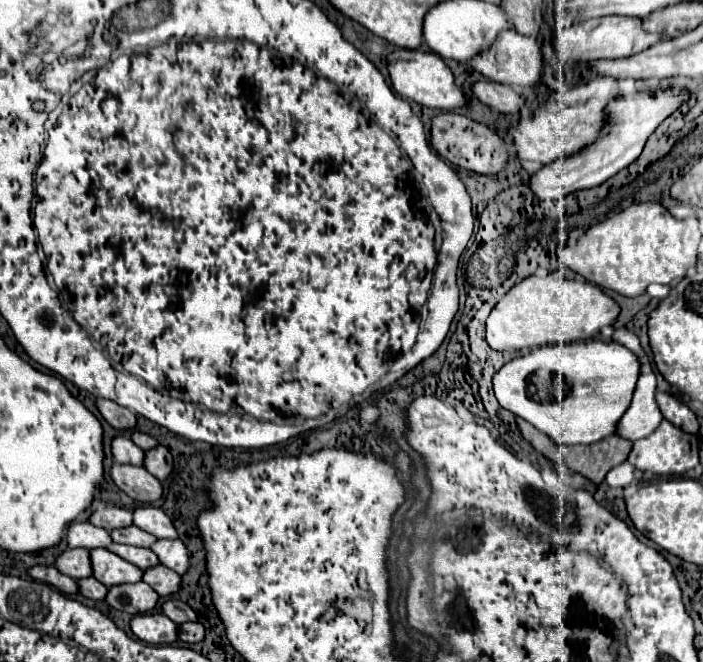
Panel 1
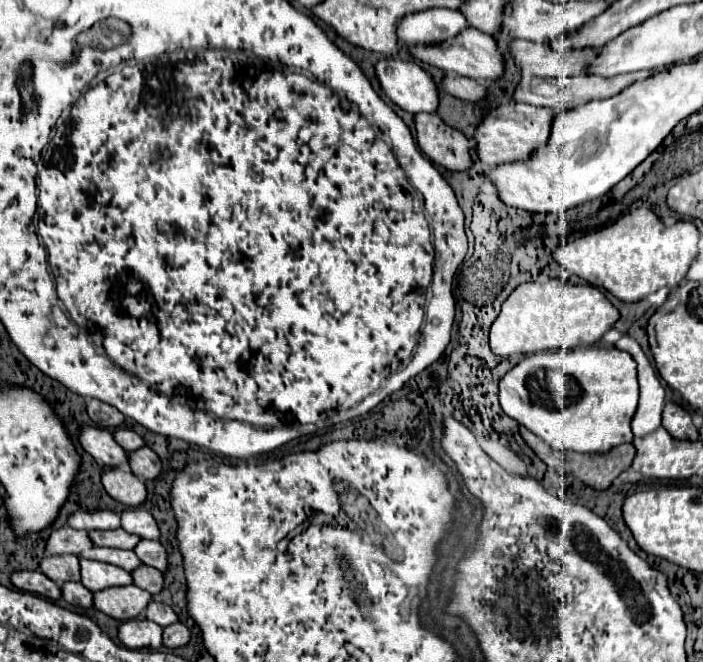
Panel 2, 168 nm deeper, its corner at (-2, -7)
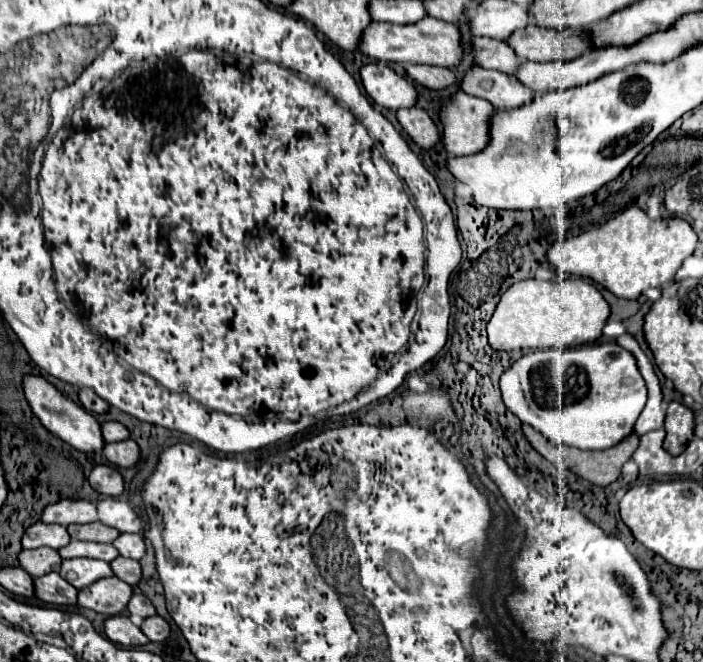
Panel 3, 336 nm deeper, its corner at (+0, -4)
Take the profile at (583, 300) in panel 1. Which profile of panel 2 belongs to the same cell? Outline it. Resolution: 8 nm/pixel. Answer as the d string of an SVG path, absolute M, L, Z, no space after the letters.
M559 280L527 282L503 302L489 334L491 352L497 356L535 354L545 350L569 350L595 344L619 320L619 310L605 294L589 284L567 284Z

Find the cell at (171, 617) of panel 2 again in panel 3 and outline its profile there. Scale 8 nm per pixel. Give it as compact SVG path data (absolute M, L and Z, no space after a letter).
M133 595L129 599L129 605L127 605L127 611L137 617L137 619L145 619L145 617L151 617L155 615L155 607L151 605L151 601L145 597L145 595Z

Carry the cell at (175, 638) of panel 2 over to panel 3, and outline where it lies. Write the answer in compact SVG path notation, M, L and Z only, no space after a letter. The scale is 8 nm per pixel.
M153 615L149 619L143 619L143 623L139 625L139 629L147 635L149 641L163 641L163 639L169 637L169 625L159 615Z

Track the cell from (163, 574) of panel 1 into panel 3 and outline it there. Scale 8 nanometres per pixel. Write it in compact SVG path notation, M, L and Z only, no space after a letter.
M117 557L111 561L111 571L115 577L123 579L129 585L137 585L141 579L141 567L139 561L133 559L125 559L125 557Z

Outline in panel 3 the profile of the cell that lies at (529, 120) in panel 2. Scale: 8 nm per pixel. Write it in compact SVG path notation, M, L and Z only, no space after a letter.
M453 93L451 97L441 99L441 107L439 107L439 117L443 123L443 147L449 155L471 155L481 151L487 143L489 143L489 119L497 109L487 103L485 99L477 99L471 97L467 93Z

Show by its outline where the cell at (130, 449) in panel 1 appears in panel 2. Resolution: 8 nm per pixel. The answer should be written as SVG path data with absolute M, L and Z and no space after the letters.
M89 426L89 428L83 428L81 430L81 446L99 462L103 462L105 466L111 466L111 468L129 468L127 466L127 450L121 448L115 440L113 440L113 434L109 430L103 430L103 428L95 428L95 426Z

